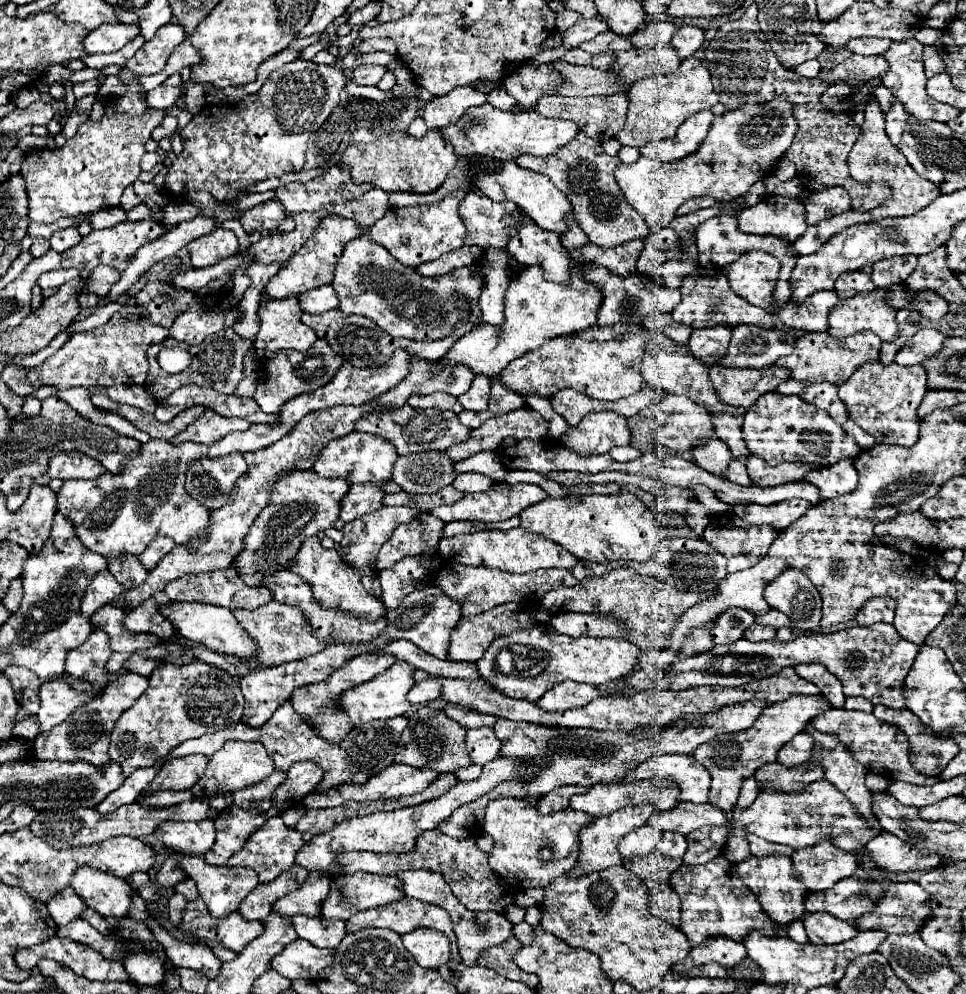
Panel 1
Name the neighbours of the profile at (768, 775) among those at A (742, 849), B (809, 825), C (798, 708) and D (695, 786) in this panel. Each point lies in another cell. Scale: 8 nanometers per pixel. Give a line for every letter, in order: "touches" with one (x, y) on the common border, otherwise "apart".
A: apart
B: touches (794, 792)
C: touches (762, 766)
D: apart

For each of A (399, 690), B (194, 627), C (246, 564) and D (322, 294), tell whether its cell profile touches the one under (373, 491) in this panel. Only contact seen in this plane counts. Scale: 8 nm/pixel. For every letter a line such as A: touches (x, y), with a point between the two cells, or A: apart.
A: apart
B: apart
C: touches (340, 501)
D: apart

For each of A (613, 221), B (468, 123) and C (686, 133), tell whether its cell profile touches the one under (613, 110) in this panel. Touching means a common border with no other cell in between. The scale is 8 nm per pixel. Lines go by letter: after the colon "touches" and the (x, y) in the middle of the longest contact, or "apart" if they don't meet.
A: touches (590, 137)
B: touches (558, 118)
C: apart

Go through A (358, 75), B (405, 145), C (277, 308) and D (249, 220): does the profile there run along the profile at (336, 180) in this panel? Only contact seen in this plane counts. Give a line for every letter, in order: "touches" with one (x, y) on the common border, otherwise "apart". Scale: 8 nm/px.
A: apart
B: touches (351, 176)
C: apart
D: touches (281, 205)

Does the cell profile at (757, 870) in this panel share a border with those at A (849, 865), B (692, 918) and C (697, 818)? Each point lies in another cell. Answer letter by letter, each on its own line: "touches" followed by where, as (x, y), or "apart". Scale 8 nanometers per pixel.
A: touches (797, 876)
B: touches (756, 898)
C: apart

